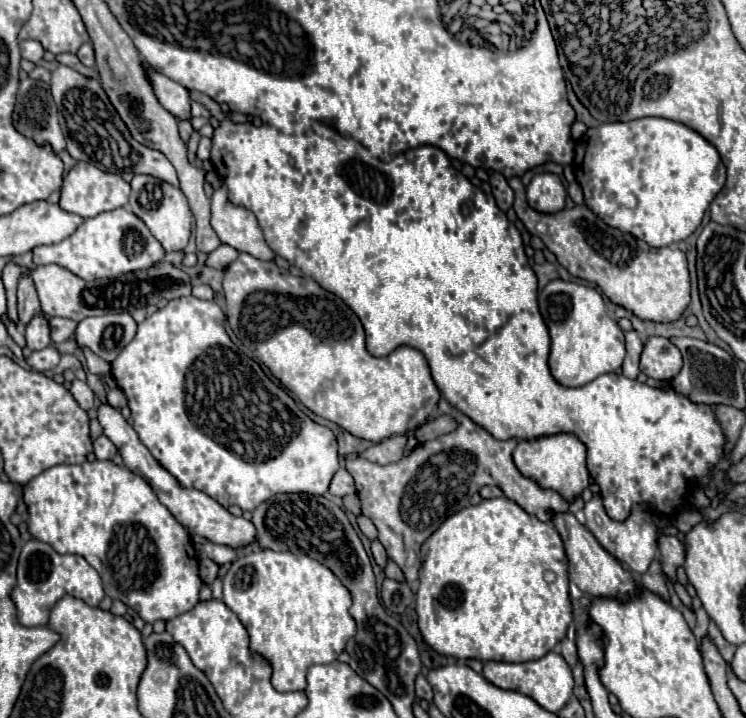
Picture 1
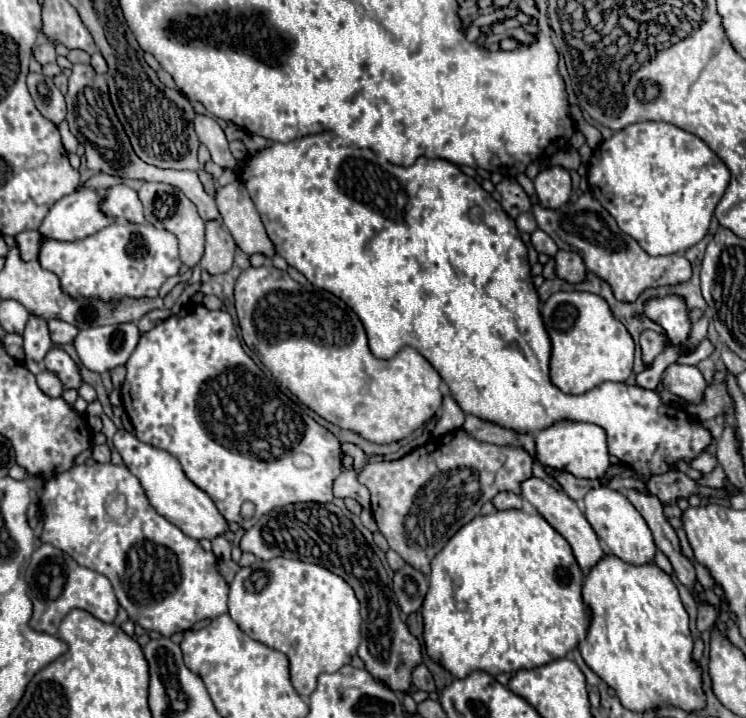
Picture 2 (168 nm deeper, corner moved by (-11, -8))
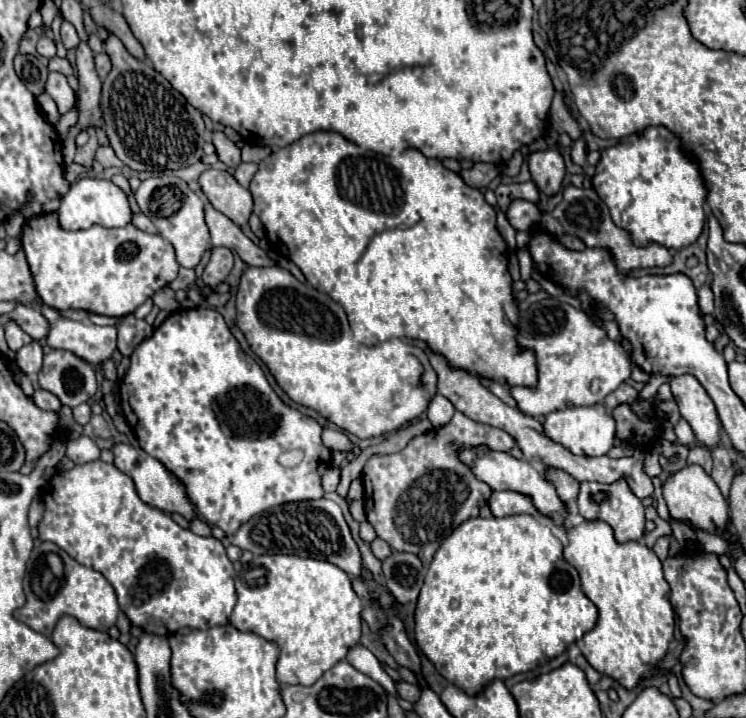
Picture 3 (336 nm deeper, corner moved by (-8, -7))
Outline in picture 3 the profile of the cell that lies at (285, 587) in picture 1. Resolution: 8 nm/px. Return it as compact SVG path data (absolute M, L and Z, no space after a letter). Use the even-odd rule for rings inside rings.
M258 555L254 557L248 565L242 567L242 571L236 575L236 593L238 593L238 603L232 611L230 625L234 625L240 631L252 631L268 641L276 641L280 647L280 661L276 663L276 679L284 685L308 685L314 683L324 671L334 667L338 661L346 657L346 653L360 641L360 623L362 623L362 599L352 591L352 583L348 583L348 573L344 573L340 567L328 563L328 561L318 561L310 557L298 557L298 555Z

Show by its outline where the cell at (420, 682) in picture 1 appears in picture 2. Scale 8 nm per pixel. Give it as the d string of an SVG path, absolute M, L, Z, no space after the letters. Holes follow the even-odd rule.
M421 664L419 668L415 668L415 672L413 672L413 684L415 684L417 690L423 690L423 692L435 692L433 676L431 676L431 672L427 670L425 664Z

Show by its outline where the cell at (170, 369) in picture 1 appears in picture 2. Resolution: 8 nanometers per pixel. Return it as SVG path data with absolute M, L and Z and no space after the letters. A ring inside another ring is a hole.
M187 304L179 310L181 314L173 314L169 316L167 320L159 322L153 330L141 334L141 340L135 348L135 352L131 354L131 358L127 360L125 368L127 368L127 378L121 386L121 400L123 400L123 408L125 412L129 414L133 426L135 426L135 434L139 440L151 444L151 446L157 446L161 450L167 450L171 456L175 456L181 466L183 466L183 472L185 476L195 484L199 486L203 492L209 494L209 498L217 504L219 512L225 516L227 522L237 522L239 526L243 526L245 530L251 528L263 514L271 512L273 508L277 506L287 506L287 504L295 504L295 502L321 502L321 504L327 504L333 500L333 482L335 478L341 474L343 470L343 450L341 450L341 442L339 438L335 438L327 428L319 426L309 414L305 414L305 410L295 404L289 396L285 396L277 384L273 380L269 380L261 368L245 354L239 338L237 338L237 330L235 330L235 324L233 324L233 318L225 312L225 310L207 310L203 304ZM293 454L307 454L311 456L313 464L311 468L295 468L293 464ZM245 502L253 502L255 504L255 514L253 518L245 520L241 516L241 506Z

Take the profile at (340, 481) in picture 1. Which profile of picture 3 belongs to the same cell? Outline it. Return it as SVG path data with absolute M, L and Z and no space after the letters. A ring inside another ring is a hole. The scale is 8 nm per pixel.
M328 467L322 475L322 487L324 491L336 491L336 485L340 481L340 469L336 467Z

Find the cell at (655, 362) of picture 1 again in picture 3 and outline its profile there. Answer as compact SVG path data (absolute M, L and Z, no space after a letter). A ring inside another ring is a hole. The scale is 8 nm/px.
M680 375L670 381L672 395L680 407L682 419L686 419L696 435L696 439L706 447L716 447L722 443L720 419L716 407L698 379L692 375Z

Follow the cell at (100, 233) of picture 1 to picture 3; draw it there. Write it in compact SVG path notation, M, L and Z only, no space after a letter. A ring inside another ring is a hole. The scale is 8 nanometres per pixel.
M40 213L32 219L26 219L22 225L22 247L26 253L26 261L34 279L34 289L38 297L50 305L52 309L84 309L96 315L108 317L124 317L134 313L148 297L156 291L172 283L178 275L178 261L172 245L166 243L160 235L148 235L134 227L106 229L94 225L84 231L66 231L58 223L58 213Z

